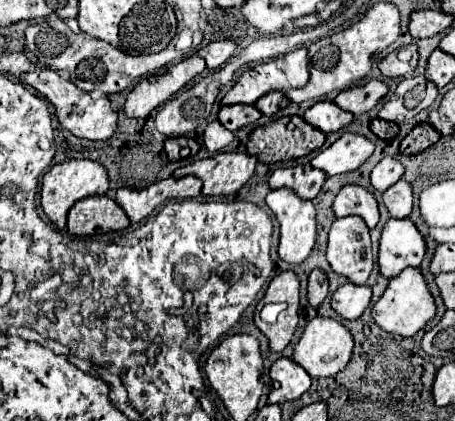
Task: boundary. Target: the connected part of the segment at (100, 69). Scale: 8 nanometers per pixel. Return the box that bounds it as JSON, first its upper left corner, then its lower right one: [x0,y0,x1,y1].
[25,23,167,95]

